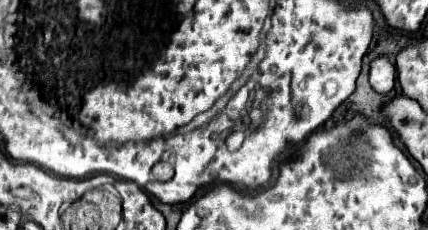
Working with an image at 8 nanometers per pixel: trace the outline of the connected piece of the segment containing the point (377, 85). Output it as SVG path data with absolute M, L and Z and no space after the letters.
M380 56L370 64L370 86L378 94L388 94L394 88L394 80L396 80L396 70L386 56Z

